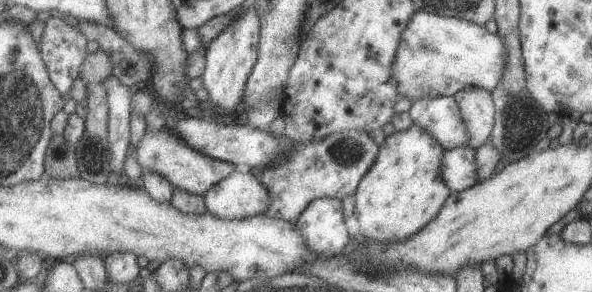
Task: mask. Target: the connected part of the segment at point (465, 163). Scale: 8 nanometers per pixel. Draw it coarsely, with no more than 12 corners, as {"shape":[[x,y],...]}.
{"shape":[[478,151],[444,153],[443,175],[462,192],[480,182]]}

